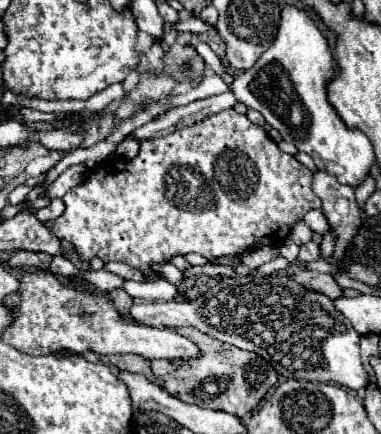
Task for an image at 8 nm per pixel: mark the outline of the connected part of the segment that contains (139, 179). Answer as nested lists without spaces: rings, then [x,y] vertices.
[[[226,109],[166,137],[140,141],[140,151],[134,159],[112,157],[92,169],[82,183],[64,195],[64,213],[48,221],[46,227],[60,241],[72,243],[82,261],[100,257],[104,263],[126,263],[146,277],[162,277],[154,271],[154,265],[170,263],[176,255],[200,253],[206,259],[218,259],[222,255],[240,255],[260,245],[282,245],[296,221],[310,209],[322,207],[310,183],[312,171],[296,157],[280,151],[264,127],[254,125],[234,109]]]

